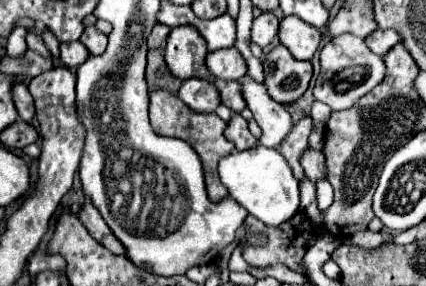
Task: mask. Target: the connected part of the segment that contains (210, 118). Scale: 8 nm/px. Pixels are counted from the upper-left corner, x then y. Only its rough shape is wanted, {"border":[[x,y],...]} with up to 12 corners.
{"border":[[168,91],[150,93],[158,135],[192,145],[212,203],[228,197],[218,161],[234,151],[216,113],[194,113]]}

